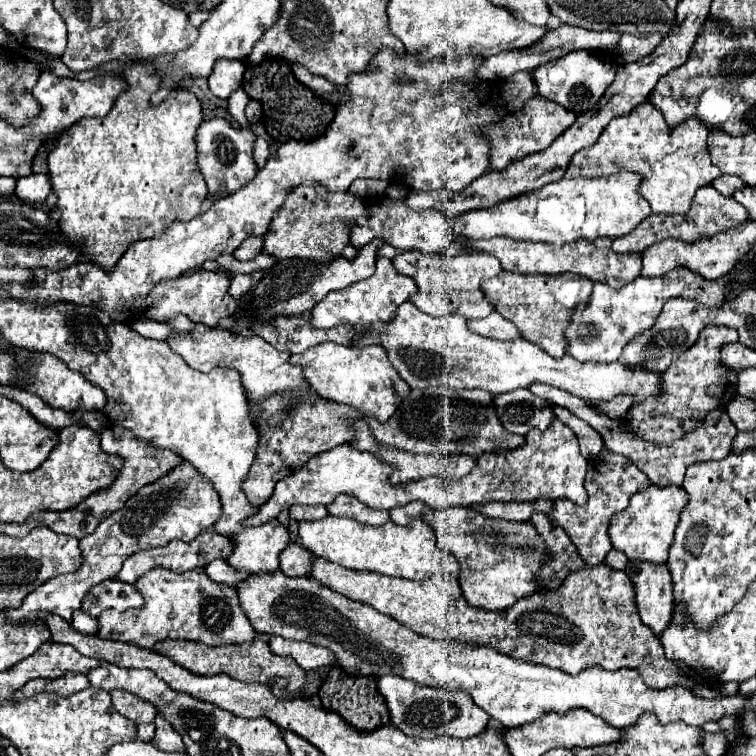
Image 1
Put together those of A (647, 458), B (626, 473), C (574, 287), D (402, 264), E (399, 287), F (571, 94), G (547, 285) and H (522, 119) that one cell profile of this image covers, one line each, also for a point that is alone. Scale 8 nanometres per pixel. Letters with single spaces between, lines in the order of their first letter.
A
B
C G
D
E
F
H

